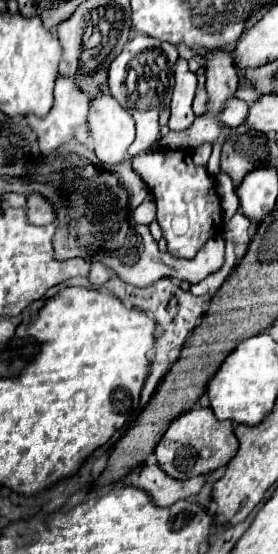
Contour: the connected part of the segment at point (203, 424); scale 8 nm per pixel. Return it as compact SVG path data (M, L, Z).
M209 407L191 409L181 413L165 431L163 439L155 447L157 465L175 479L189 479L201 473L215 471L221 465L227 465L239 449L239 441L233 431L231 421L219 421Z

